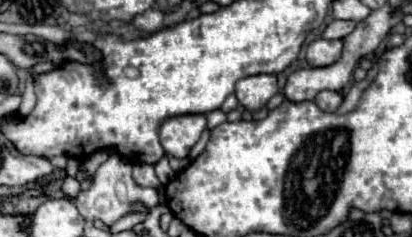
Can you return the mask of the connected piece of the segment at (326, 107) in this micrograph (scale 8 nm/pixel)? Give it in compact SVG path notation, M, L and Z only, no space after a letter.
M322 91L316 95L314 103L322 109L322 111L336 111L342 103L342 95L336 91Z

